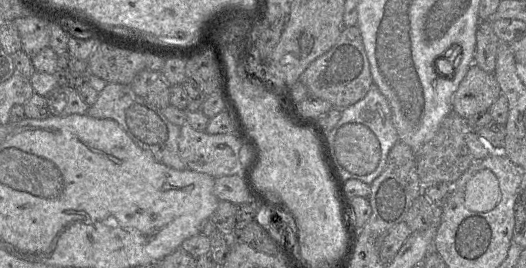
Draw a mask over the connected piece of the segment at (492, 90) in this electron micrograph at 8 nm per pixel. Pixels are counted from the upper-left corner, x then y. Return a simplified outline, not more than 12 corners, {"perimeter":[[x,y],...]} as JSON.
{"perimeter":[[473,64],[451,99],[463,119],[501,95],[494,73]]}

